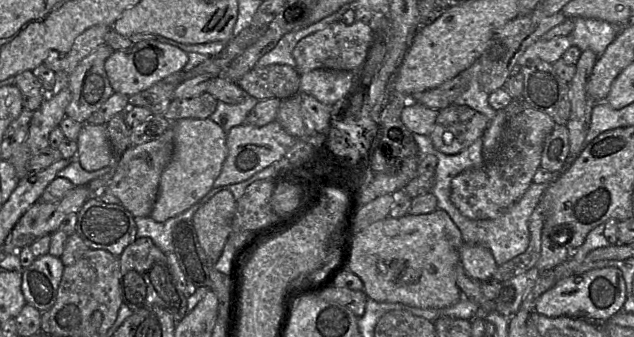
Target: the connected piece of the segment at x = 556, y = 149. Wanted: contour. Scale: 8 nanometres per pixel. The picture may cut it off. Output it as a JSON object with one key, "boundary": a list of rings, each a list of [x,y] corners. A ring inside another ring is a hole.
{"boundary":[[[555,125],[544,142],[540,167],[551,173],[563,171],[569,154],[569,131],[566,125]]]}

